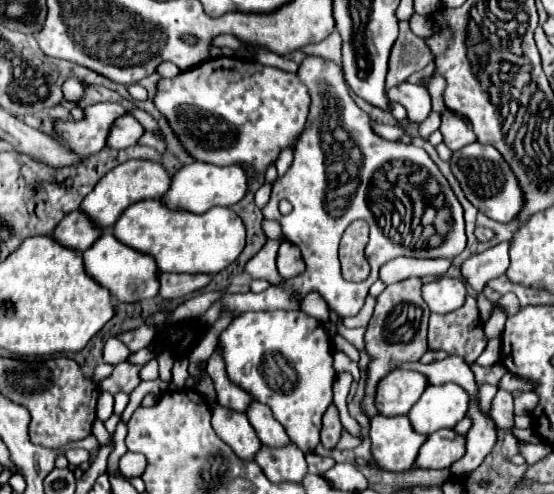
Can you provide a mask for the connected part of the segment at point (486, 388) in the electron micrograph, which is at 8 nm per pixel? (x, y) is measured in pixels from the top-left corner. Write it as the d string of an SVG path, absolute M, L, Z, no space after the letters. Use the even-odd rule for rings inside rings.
M478 384L478 394L476 394L476 400L478 400L478 408L482 414L490 416L490 404L492 404L492 398L496 394L496 386L492 384Z

